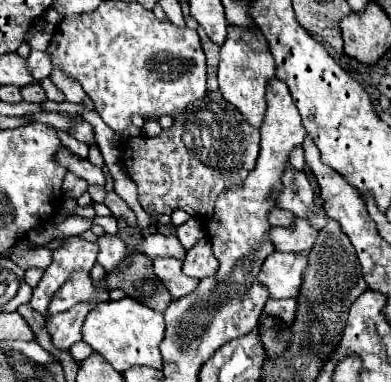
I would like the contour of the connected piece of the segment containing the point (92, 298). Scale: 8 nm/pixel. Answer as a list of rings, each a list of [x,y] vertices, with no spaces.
[[[75,272],[75,276],[71,276],[71,280],[67,280],[67,284],[59,288],[59,292],[55,292],[47,312],[57,314],[73,308],[79,302],[107,302],[107,300],[109,294],[105,290],[103,292],[95,290],[89,272]]]

